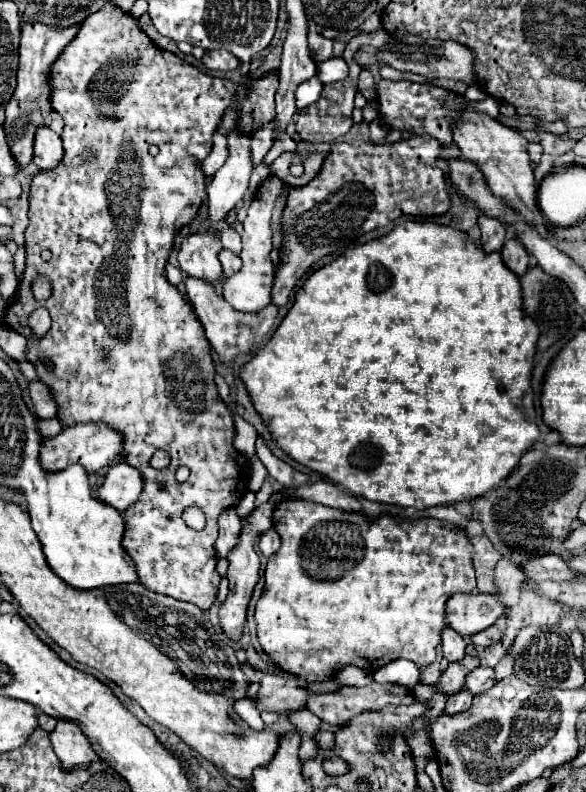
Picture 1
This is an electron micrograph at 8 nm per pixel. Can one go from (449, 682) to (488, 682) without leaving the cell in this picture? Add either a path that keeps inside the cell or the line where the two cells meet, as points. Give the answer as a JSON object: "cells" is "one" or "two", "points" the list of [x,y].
{"cells":"two","points":[[464,687],[465,680],[467,679],[469,672],[472,672],[475,668],[477,668],[477,666],[484,665]]}

